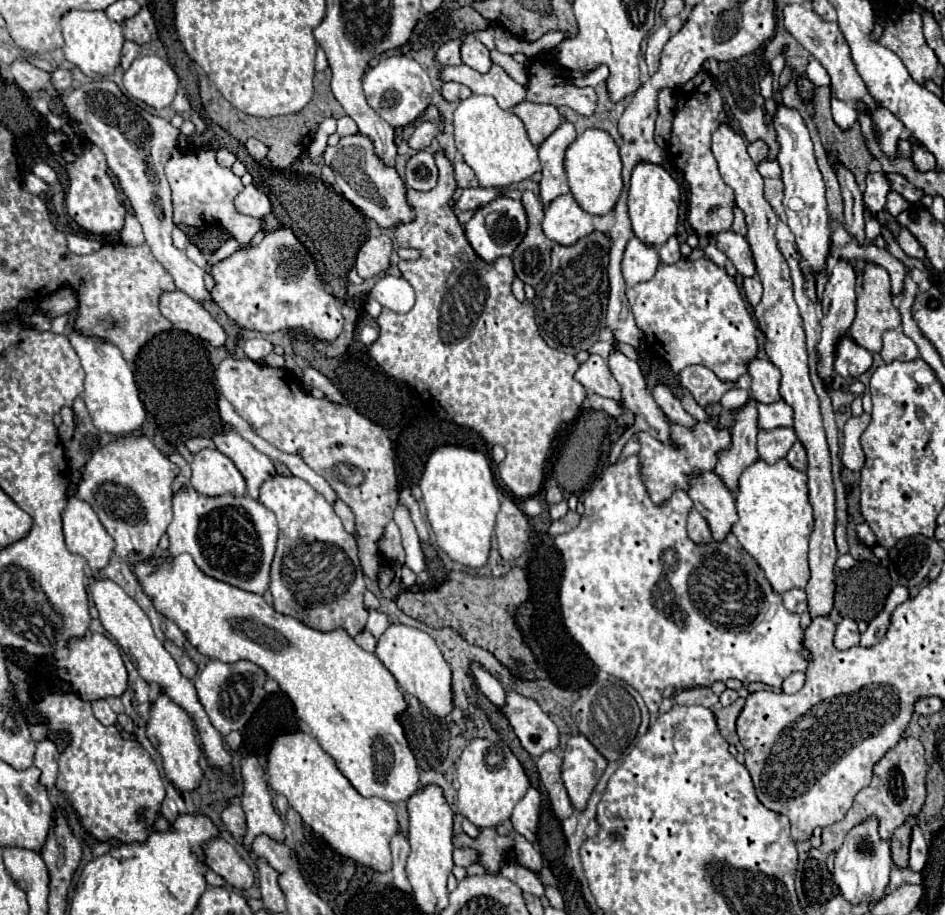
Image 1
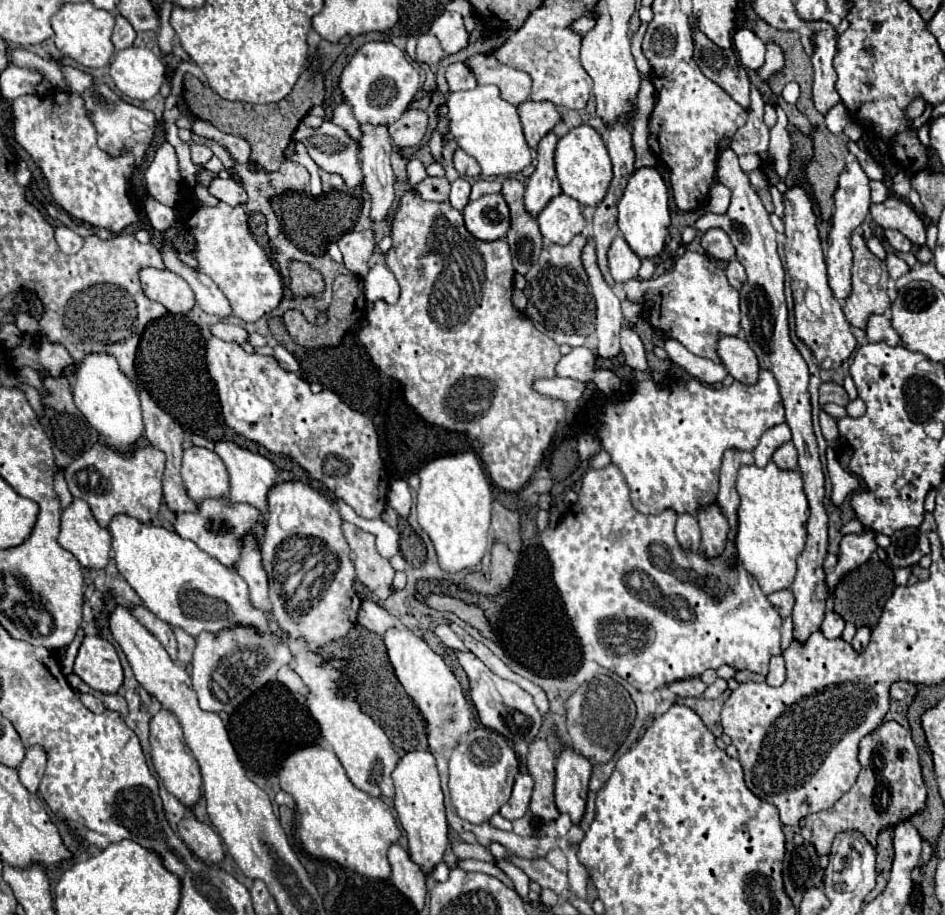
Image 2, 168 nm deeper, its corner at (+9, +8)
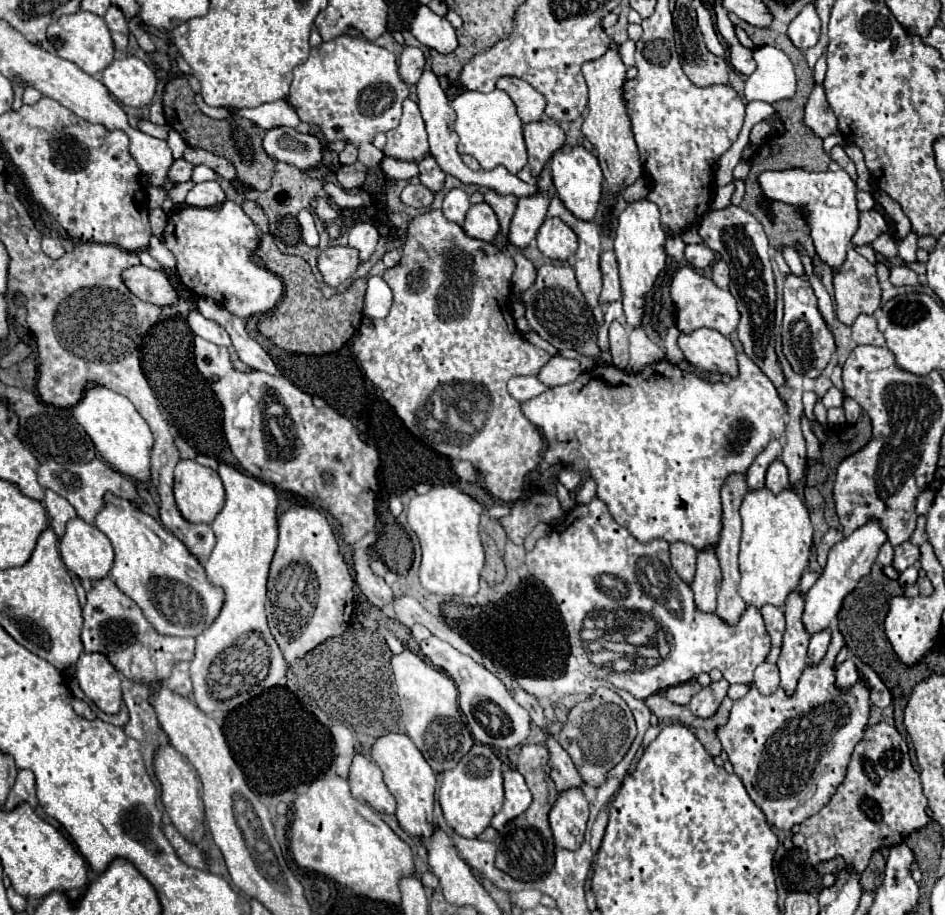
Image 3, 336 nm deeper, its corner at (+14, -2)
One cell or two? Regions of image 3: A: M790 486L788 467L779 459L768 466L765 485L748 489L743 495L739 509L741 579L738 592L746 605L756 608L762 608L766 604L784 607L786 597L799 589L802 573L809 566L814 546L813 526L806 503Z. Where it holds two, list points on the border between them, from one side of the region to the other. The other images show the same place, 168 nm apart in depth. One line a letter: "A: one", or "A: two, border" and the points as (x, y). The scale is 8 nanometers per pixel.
A: two, border (764, 485), (775, 493), (789, 487)

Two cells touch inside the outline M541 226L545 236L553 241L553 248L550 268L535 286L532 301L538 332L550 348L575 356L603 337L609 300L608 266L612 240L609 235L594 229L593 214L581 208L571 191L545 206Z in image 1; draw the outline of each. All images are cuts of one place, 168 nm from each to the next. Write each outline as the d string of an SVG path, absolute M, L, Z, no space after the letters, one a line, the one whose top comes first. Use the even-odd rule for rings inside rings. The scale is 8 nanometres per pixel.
M571 191L545 206L541 226L549 240L564 246L575 244L579 238L588 236L595 230L593 214L588 214L581 208Z
M593 230L575 244L553 243L551 265L544 279L535 286L532 301L538 332L544 342L559 352L575 356L588 350L603 337L609 300L609 252L611 237Z

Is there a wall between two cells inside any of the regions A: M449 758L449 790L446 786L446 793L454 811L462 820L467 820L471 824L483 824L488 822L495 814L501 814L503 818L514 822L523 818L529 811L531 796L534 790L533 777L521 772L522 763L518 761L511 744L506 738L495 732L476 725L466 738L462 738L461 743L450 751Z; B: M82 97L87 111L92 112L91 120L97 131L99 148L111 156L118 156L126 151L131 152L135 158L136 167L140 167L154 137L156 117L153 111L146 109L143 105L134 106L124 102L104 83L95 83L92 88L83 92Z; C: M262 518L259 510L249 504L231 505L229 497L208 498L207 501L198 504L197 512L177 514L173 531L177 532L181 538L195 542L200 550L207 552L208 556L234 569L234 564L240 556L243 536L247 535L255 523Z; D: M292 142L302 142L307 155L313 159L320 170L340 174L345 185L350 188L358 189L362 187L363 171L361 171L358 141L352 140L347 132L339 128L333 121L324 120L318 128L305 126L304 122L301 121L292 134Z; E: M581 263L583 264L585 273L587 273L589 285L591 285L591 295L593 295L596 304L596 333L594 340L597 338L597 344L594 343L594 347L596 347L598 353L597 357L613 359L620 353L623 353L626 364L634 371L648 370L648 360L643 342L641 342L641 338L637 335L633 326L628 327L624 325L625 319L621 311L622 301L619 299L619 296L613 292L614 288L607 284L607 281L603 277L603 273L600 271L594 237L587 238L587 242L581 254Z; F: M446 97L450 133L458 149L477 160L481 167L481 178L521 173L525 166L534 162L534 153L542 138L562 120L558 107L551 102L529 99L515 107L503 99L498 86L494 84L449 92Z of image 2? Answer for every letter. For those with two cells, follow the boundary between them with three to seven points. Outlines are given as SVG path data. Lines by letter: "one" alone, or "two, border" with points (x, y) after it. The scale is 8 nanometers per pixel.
A: two, border (520, 772), (515, 776), (510, 795), (500, 806), (498, 813)
B: one
C: one
D: one
E: two, border (624, 325), (619, 331), (619, 347), (621, 352)
F: two, border (517, 107), (516, 110), (525, 141), (534, 152)

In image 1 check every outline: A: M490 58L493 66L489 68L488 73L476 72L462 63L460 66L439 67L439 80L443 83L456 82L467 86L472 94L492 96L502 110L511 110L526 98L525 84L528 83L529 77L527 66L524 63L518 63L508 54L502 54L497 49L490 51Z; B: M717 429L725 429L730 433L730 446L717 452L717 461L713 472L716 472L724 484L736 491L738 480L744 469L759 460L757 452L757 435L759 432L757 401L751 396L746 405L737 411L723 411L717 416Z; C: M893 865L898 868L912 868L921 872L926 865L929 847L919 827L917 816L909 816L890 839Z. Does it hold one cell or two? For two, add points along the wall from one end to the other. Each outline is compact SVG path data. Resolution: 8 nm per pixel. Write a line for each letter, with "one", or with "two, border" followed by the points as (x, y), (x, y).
A: two, border (493, 64), (498, 64), (513, 79), (524, 86)
B: one
C: two, border (918, 826), (911, 831), (908, 866)

